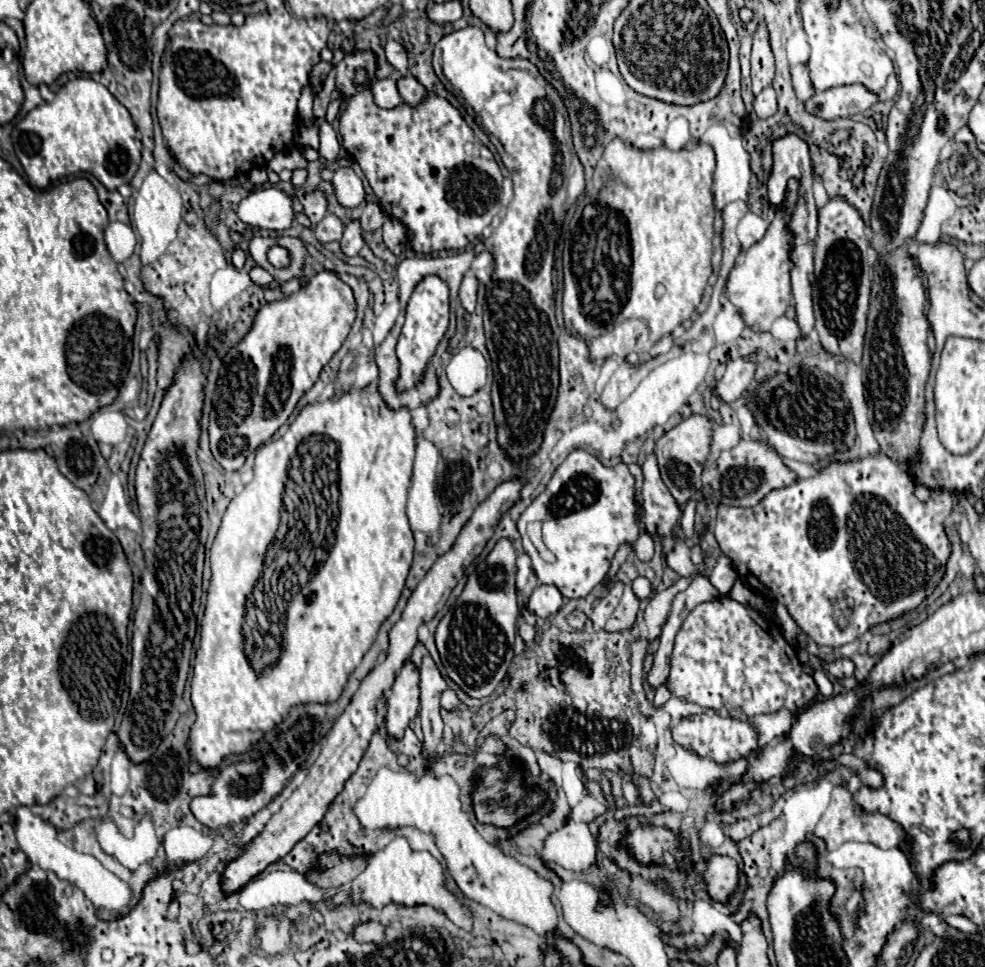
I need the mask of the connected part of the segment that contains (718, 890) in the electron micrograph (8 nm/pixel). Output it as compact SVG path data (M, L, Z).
M710 855L702 877L706 881L706 893L718 903L728 903L740 889L738 863L726 855Z

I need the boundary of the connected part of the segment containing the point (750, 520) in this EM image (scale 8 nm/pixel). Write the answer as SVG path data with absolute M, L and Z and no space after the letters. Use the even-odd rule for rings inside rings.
M882 451L870 457L854 459L854 461L830 461L824 469L820 469L818 475L810 479L798 479L796 483L770 491L756 507L752 509L738 509L738 507L718 507L718 519L716 519L716 541L726 557L730 557L738 577L746 581L754 591L758 591L762 597L776 601L788 609L792 619L798 623L798 627L810 635L818 645L828 645L828 647L842 647L858 637L862 637L874 623L888 621L894 615L902 615L904 611L910 611L922 603L924 597L928 597L934 587L940 583L944 575L944 567L950 555L950 541L946 537L942 521L950 515L952 507L956 503L956 493L946 493L946 491L932 491L932 497L928 503L920 503L914 495L914 481L906 471L900 471L900 467Z

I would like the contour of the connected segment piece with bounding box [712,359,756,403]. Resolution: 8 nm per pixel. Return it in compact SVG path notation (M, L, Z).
M744 359L730 361L728 367L726 367L724 377L718 381L718 385L714 387L712 393L716 397L720 397L720 401L732 403L734 399L742 397L742 393L748 389L748 385L754 377L754 371L756 371L754 363L748 363Z

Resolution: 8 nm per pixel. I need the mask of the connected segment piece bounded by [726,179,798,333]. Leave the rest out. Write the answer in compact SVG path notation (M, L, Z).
M790 179L786 209L776 211L776 217L772 225L768 227L766 235L762 237L762 241L758 241L746 251L744 261L738 261L734 265L734 269L730 271L730 281L726 283L728 301L740 311L746 327L758 329L760 333L770 331L774 319L784 315L790 305L790 267L792 267L790 239L792 237L786 231L786 223L790 219L790 209L794 207L794 201L796 201L796 191L798 191L798 183Z

